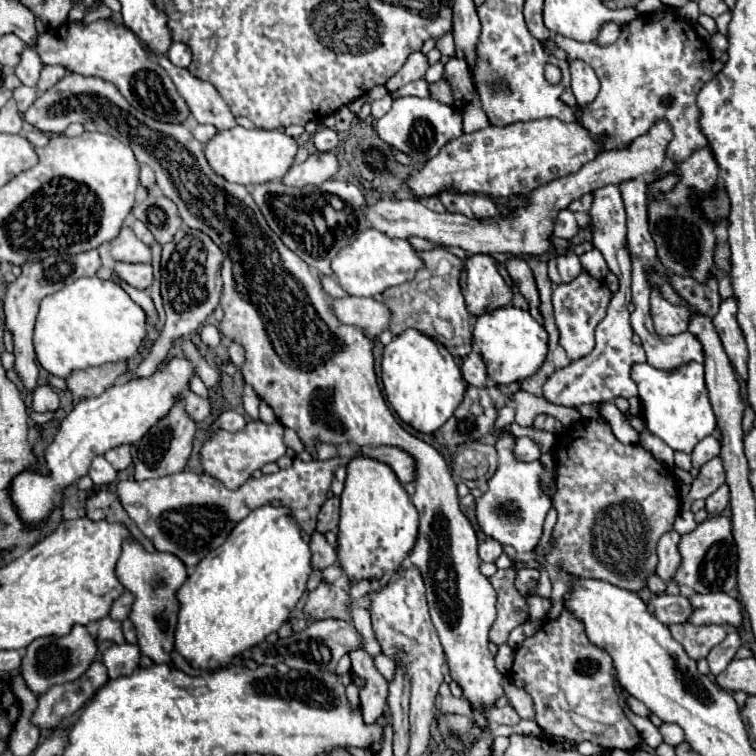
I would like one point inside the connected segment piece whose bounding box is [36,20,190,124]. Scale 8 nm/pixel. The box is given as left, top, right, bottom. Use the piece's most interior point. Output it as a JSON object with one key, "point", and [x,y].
{"point":[113,53]}

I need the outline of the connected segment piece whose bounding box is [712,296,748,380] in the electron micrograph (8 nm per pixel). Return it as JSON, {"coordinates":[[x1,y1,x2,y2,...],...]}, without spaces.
{"coordinates":[[734,296,726,298,726,300,722,300,720,310,712,318,712,322,714,322,714,328,716,328,716,332,724,344,724,350,726,350,734,370,740,374,742,380,746,380,748,378,748,368,746,368,748,348,746,348,744,334,738,326,738,320,736,320,736,310,738,310,736,298]]}

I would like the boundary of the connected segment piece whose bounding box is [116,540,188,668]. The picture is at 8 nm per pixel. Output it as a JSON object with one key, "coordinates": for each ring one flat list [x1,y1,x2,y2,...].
{"coordinates":[[126,540,122,546,120,560,116,564,116,576,124,584,124,588,136,596,130,620,134,622,138,632,140,652,148,656,154,664,168,664,170,668,174,668,170,652,174,650,174,628,178,618,176,590,188,578,186,566,174,554,150,554,136,540]]}

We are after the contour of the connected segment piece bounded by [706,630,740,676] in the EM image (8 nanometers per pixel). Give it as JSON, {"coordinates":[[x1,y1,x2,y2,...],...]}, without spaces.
{"coordinates":[[732,630,718,646,714,646,708,654,708,666,710,666,710,672,716,676,720,674,722,670,726,670,726,666,732,662,736,650,740,648,740,636,736,630]]}

